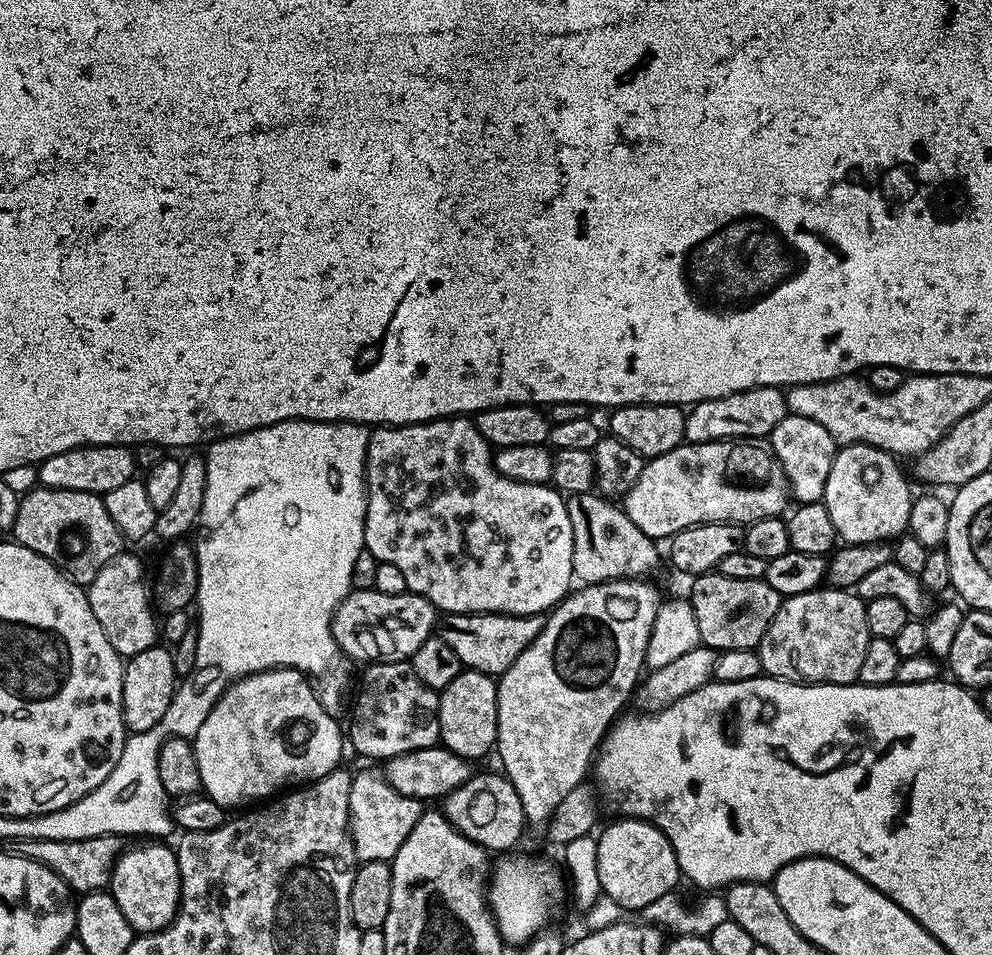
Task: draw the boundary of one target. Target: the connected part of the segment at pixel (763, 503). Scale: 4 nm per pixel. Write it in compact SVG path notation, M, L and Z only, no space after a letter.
M752 438L715 440L701 444L685 442L666 454L651 457L645 463L638 482L634 482L632 489L622 498L625 514L630 522L634 522L634 526L638 526L638 530L642 530L642 534L651 536L657 542L699 524L747 526L762 518L783 517L790 501L788 479L771 447L764 445L763 448L760 444L763 443Z

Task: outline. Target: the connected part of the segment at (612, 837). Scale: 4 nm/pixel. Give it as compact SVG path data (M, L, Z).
M616 818L597 839L598 877L603 895L618 902L621 910L636 908L642 910L650 906L662 894L673 891L682 877L674 846L660 828L646 820Z

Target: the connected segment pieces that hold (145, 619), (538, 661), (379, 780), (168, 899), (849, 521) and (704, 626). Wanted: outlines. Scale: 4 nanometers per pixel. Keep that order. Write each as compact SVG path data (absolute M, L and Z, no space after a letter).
M128 550L121 551L120 555L106 562L102 570L98 570L98 578L87 585L86 591L90 610L94 610L94 618L98 618L98 626L106 630L110 646L114 646L121 658L142 654L142 650L157 643L158 616L154 611L154 597L149 578L144 577L144 564L138 557L131 556Z
M640 578L634 580L607 580L601 584L586 584L569 591L568 595L547 613L538 638L534 638L534 642L530 646L526 646L526 650L522 650L522 654L518 654L518 658L514 658L512 665L496 680L496 689L498 690L498 734L496 735L494 752L495 755L500 755L501 766L499 765L499 767L502 769L503 775L508 777L508 781L512 783L514 790L518 790L518 798L522 802L524 818L529 825L547 825L548 820L554 814L554 810L558 810L559 804L562 803L562 798L566 798L566 794L570 794L570 790L574 790L574 786L585 783L587 776L584 775L587 772L589 775L594 764L594 757L597 755L600 745L604 743L605 736L607 736L609 729L616 723L621 713L625 711L625 709L623 710L624 703L627 702L628 704L633 699L633 693L636 691L637 685L640 684L642 673L646 668L644 658L646 656L646 646L650 640L650 630L654 626L654 618L658 618L658 610L662 603L662 595L660 596L659 590L652 584L644 583L648 582Z
M372 766L369 772L357 771L352 777L348 807L352 845L357 861L391 862L398 850L402 850L402 842L410 838L410 830L418 826L418 818L425 811L425 805L421 801L394 790L379 767Z
M144 842L141 848L130 847L119 855L113 866L110 891L118 902L133 933L161 932L180 909L180 871L176 853L164 842Z
M846 444L837 451L822 502L830 510L836 535L844 544L882 544L908 532L914 492L908 489L900 464L892 453L869 444Z
M718 570L703 572L691 581L690 603L694 618L698 618L701 645L720 652L730 650L756 650L766 634L774 614L778 614L781 597L765 580L726 578Z

